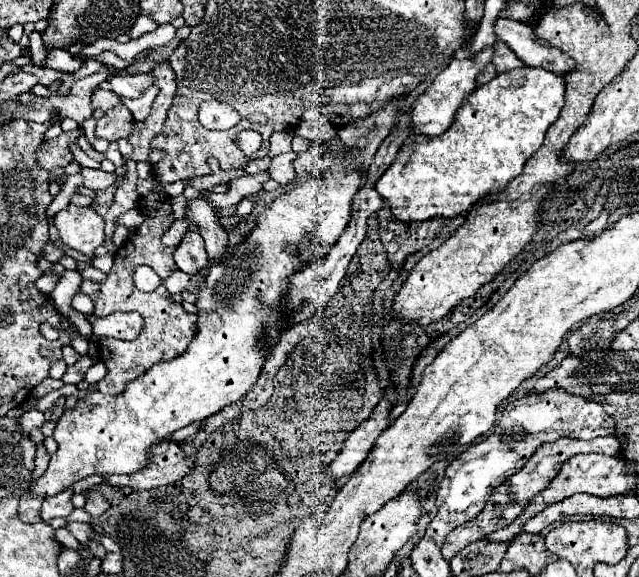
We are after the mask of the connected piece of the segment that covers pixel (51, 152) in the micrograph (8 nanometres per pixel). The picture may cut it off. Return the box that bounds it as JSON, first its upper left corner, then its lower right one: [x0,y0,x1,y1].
[39,129,79,169]

